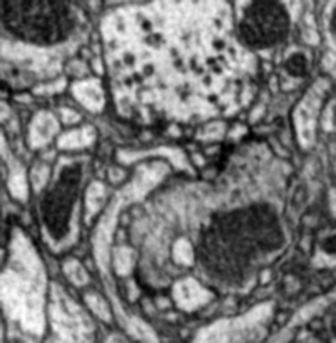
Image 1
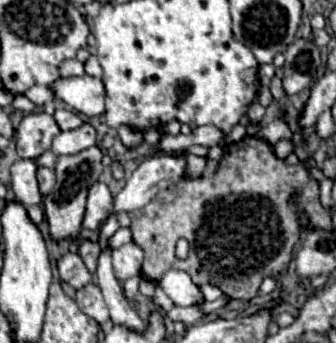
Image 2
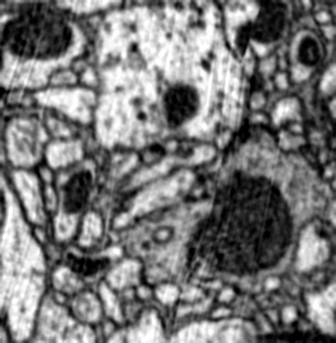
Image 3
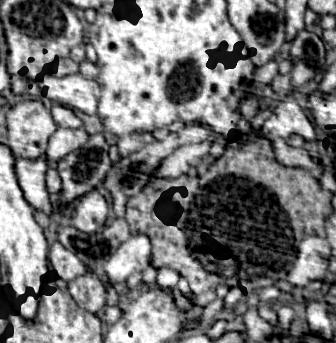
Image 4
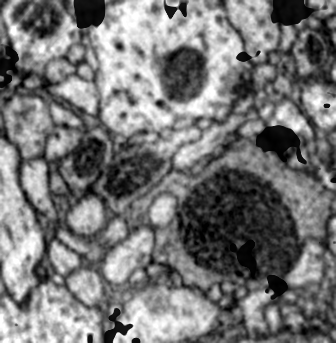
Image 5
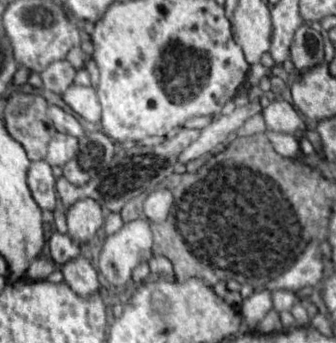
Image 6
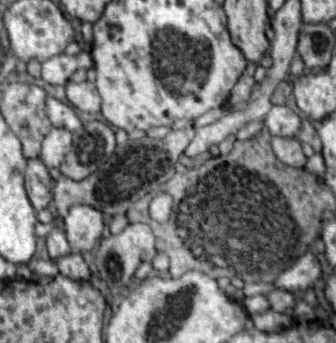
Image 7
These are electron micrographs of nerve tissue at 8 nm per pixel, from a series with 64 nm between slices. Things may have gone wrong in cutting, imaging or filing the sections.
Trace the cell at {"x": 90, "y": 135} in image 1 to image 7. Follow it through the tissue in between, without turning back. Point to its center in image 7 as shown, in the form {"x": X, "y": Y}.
{"x": 56, "y": 147}

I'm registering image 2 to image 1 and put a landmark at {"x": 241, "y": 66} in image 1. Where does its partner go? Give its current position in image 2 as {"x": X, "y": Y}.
{"x": 239, "y": 67}

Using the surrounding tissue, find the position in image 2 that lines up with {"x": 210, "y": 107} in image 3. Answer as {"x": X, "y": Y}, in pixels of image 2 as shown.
{"x": 211, "y": 91}

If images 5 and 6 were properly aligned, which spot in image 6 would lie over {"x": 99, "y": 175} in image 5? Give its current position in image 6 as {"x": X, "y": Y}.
{"x": 98, "y": 177}

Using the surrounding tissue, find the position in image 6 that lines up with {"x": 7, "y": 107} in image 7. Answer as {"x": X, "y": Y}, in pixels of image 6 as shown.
{"x": 9, "y": 111}

